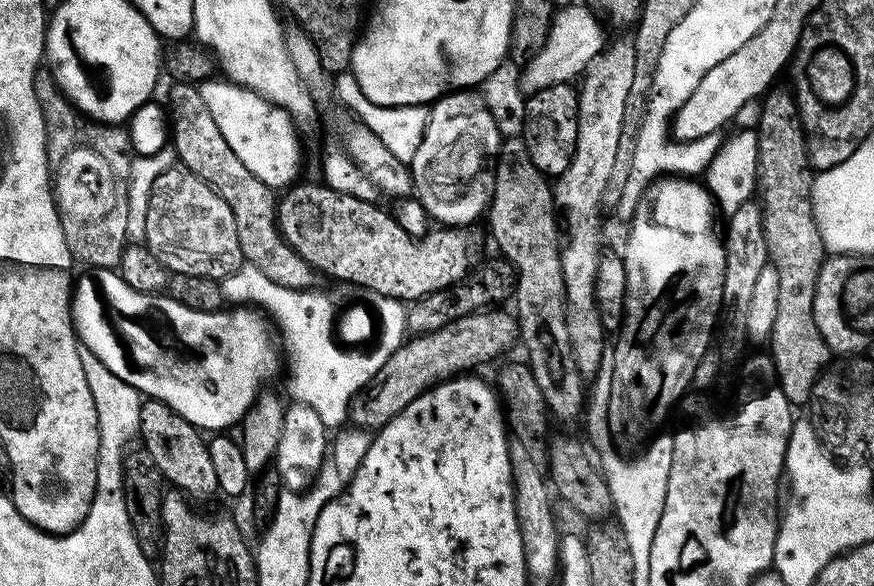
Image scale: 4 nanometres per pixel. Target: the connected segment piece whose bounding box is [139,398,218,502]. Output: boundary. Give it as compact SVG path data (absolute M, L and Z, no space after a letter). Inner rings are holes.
M145 399L140 405L140 434L139 439L144 440L144 448L148 451L148 456L157 470L164 476L165 481L169 485L171 483L173 489L184 493L186 489L192 488L192 496L200 494L200 502L208 502L211 496L218 492L218 483L215 476L214 465L211 461L210 450L208 449L209 441L200 437L203 436L201 429L195 428L190 422L186 422L186 418L182 418L182 414L178 414L172 408L166 407L161 400Z

